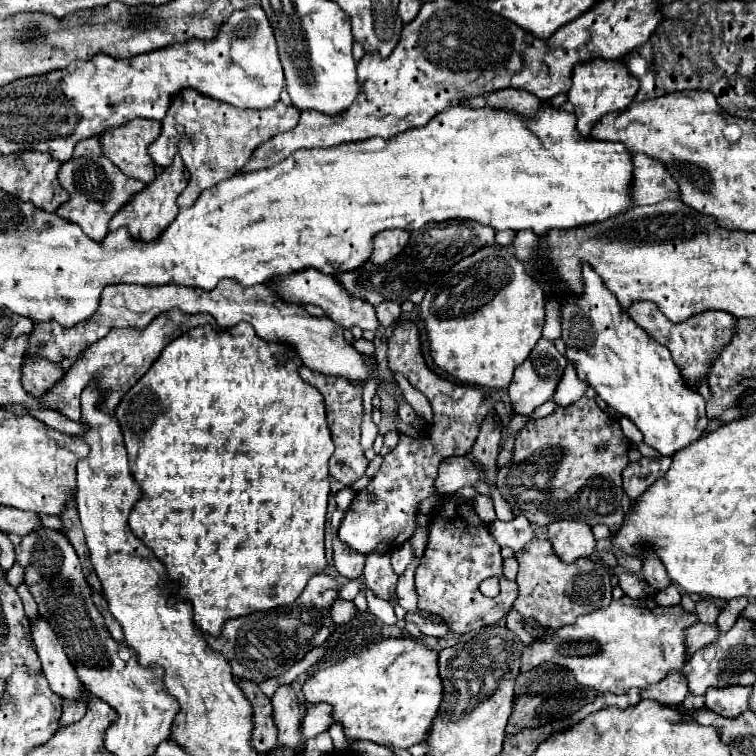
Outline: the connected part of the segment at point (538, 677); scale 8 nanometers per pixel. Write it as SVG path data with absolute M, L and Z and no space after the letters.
M554 664L540 666L538 670L530 670L528 674L516 676L516 696L512 716L506 726L506 734L516 734L524 728L540 728L554 720L562 720L572 712L578 712L584 704L588 704L590 692L580 690L580 686L568 676L568 672L560 672Z

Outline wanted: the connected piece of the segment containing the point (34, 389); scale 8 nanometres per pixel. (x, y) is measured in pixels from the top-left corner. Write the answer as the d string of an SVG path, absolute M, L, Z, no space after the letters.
M26 360L22 368L22 386L34 398L44 396L64 378L60 364L48 364L48 360Z

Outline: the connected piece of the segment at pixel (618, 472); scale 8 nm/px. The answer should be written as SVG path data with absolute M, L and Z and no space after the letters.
M580 398L568 408L556 408L550 416L528 422L514 442L510 464L498 470L496 488L510 504L514 516L526 516L534 526L548 526L554 520L576 520L588 526L606 524L616 532L624 520L622 508L622 470L628 466L628 438L620 432L616 418L606 414L594 400Z

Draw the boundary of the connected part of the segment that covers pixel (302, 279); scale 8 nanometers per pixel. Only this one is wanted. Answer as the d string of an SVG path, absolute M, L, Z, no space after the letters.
M306 268L300 272L300 276L280 276L280 280L272 280L276 286L276 292L294 304L316 304L320 306L330 320L340 324L342 328L360 326L362 330L378 330L378 320L372 304L364 304L364 300L352 300L340 284L336 284L334 276L324 276L322 272L316 272L314 268Z

